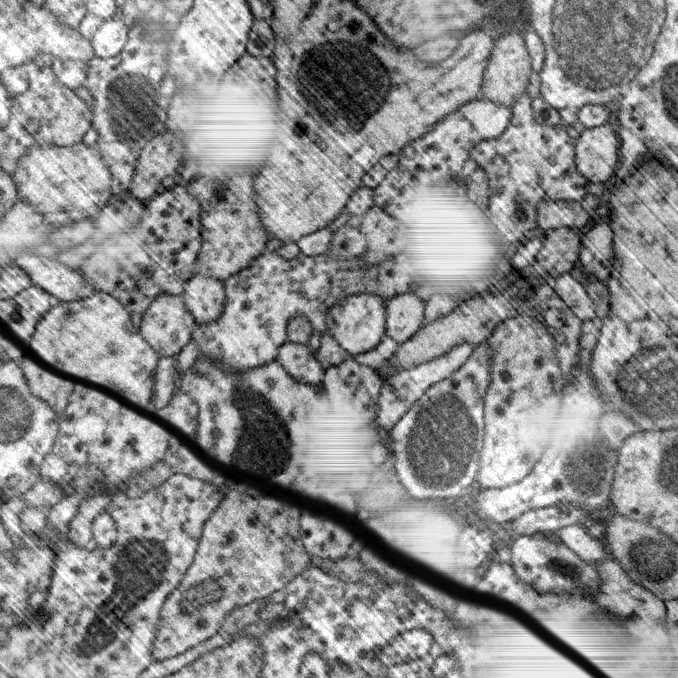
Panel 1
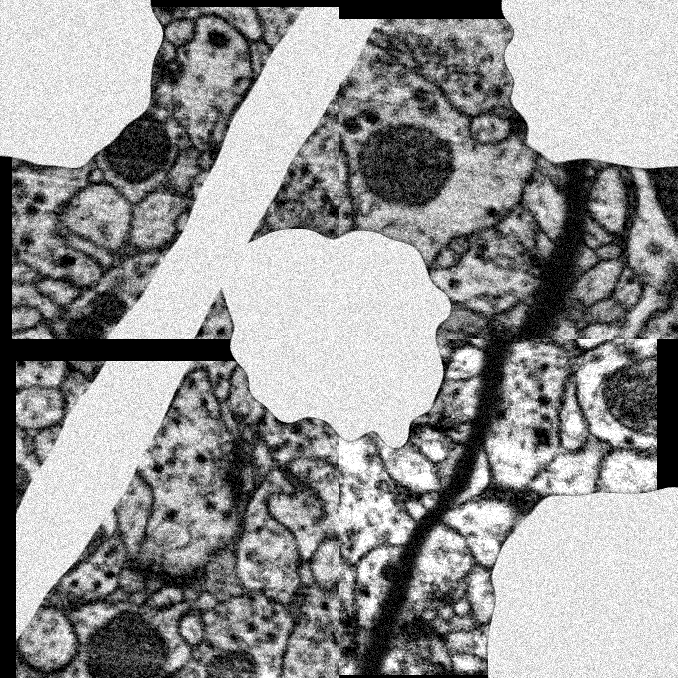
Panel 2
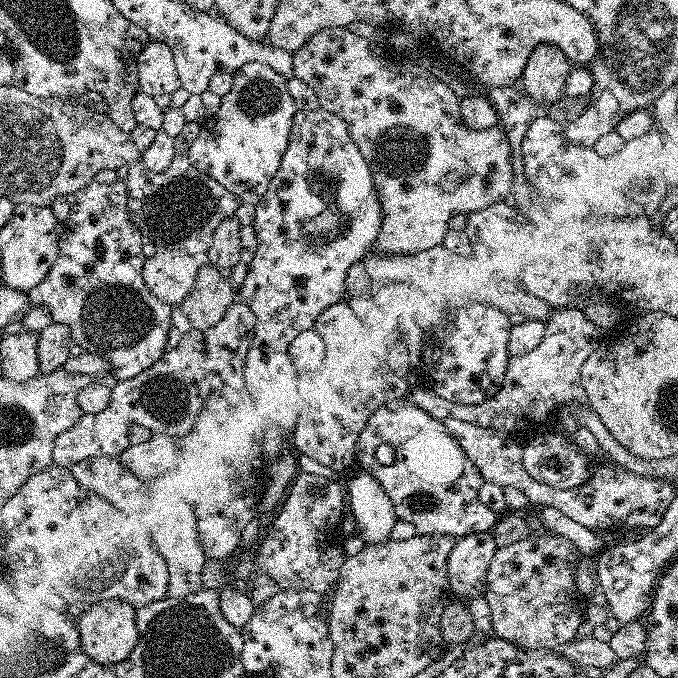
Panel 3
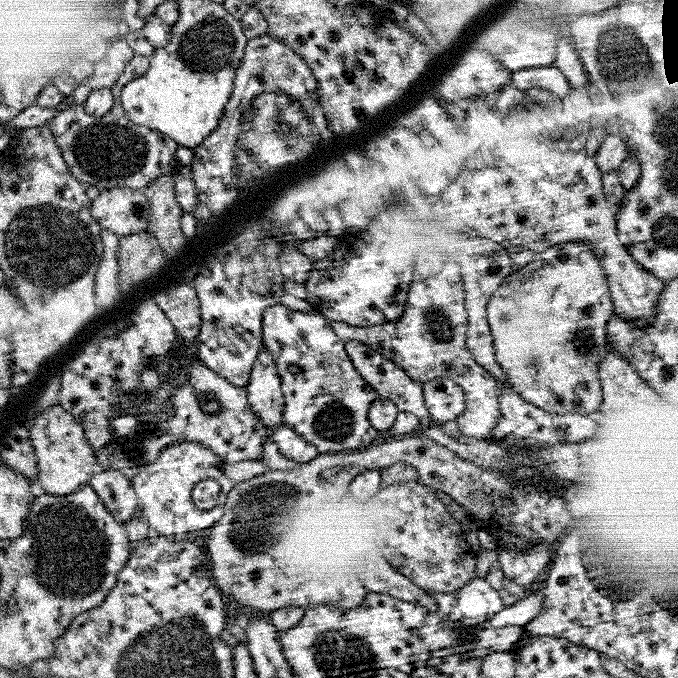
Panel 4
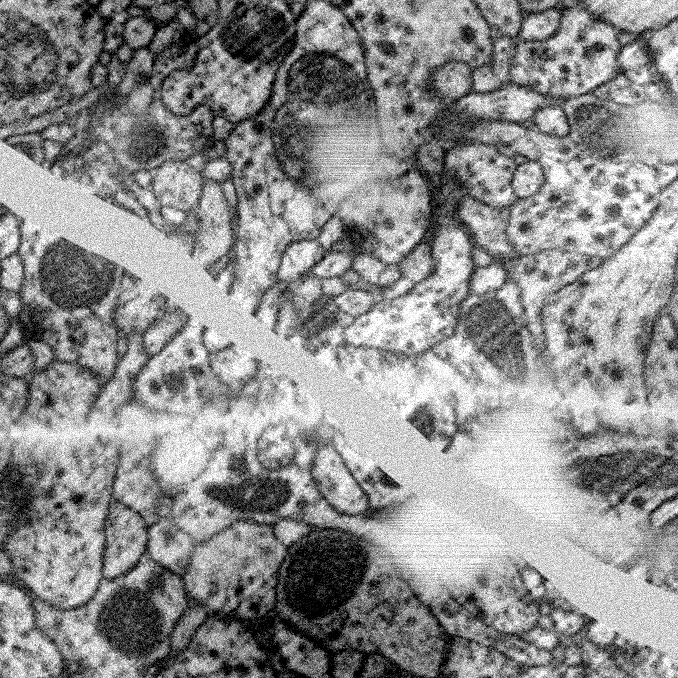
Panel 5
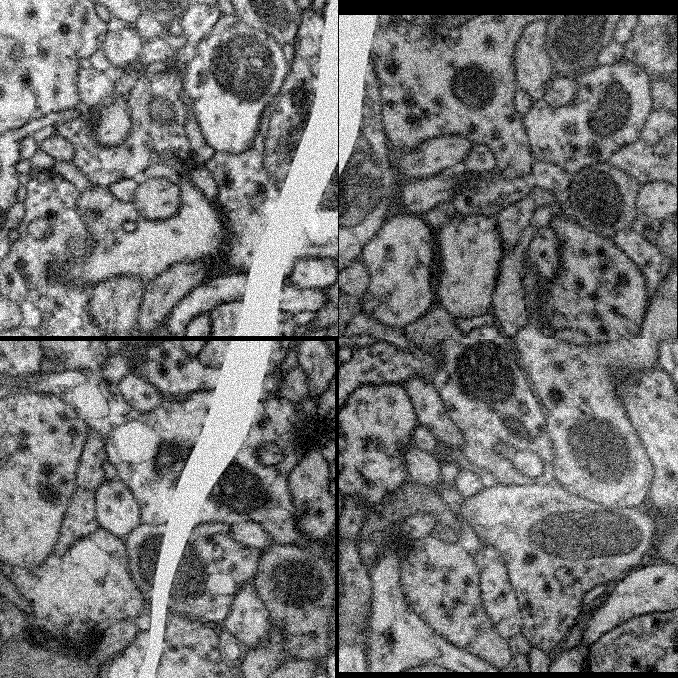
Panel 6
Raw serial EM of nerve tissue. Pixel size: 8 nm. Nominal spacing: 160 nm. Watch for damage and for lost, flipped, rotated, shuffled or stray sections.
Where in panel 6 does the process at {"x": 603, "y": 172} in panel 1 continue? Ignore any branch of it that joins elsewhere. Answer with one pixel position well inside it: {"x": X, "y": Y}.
{"x": 661, "y": 201}

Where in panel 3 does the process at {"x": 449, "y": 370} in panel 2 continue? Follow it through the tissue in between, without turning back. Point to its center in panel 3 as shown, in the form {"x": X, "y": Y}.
{"x": 524, "y": 339}

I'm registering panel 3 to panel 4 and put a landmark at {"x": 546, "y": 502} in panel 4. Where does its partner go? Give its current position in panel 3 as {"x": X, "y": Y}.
{"x": 649, "y": 550}

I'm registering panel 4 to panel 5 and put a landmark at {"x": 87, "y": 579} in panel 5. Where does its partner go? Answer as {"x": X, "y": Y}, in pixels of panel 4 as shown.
{"x": 25, "y": 500}

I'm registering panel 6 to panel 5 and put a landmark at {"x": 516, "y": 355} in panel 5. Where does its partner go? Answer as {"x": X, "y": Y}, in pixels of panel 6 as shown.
{"x": 512, "y": 411}

